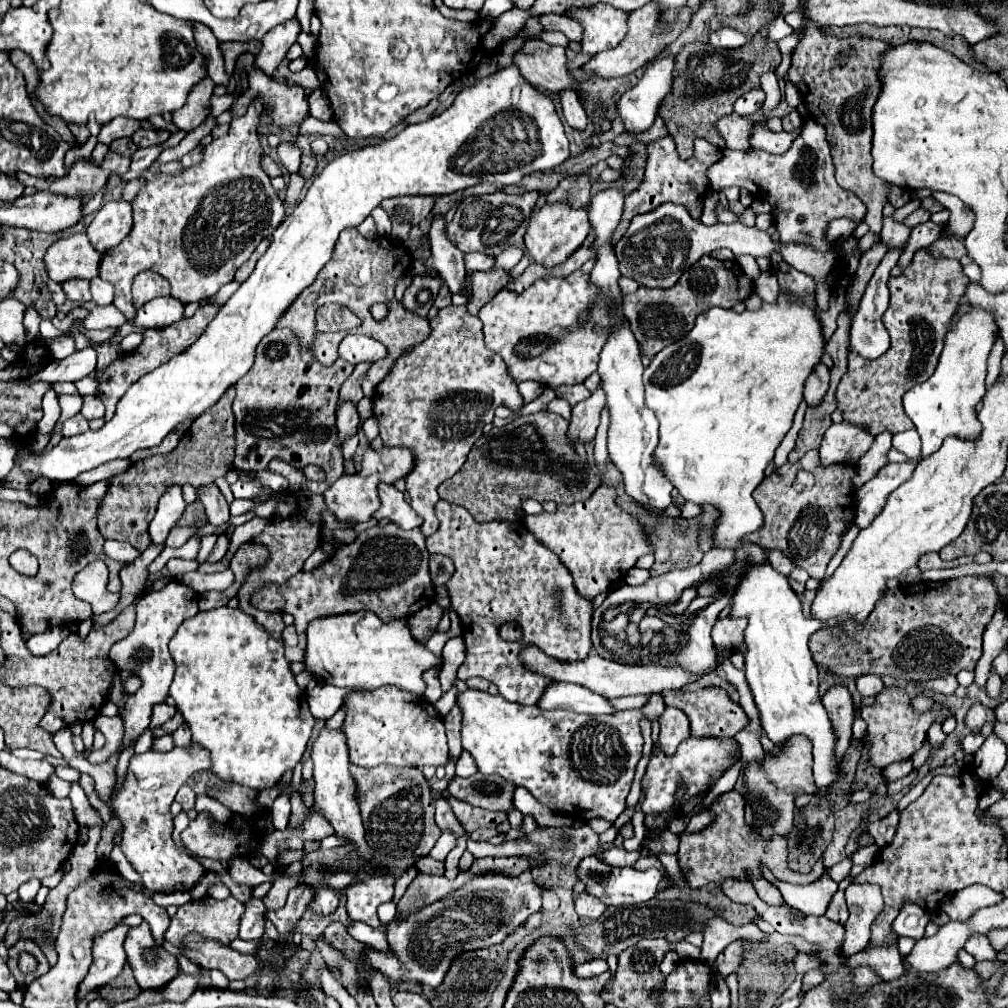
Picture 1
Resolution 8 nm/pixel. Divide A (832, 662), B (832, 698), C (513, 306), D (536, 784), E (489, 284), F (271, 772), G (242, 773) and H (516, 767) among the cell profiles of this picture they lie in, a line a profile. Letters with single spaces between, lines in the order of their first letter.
A
B
C
D H
E
F G

